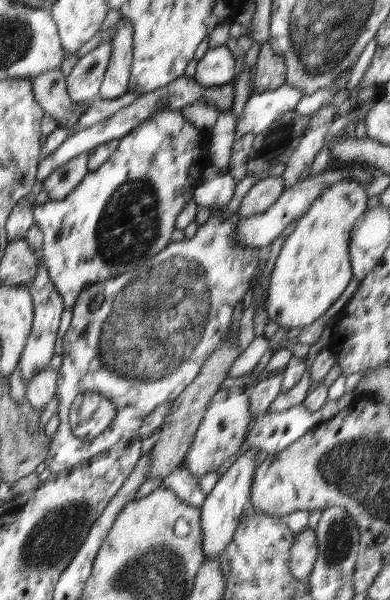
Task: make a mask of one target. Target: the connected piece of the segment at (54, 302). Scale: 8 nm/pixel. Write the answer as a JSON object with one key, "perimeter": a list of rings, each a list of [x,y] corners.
{"perimeter":[[[41,251],[37,252],[39,256],[39,269],[32,283],[31,297],[36,298],[36,330],[31,330],[32,338],[28,337],[28,350],[24,351],[24,362],[19,362],[20,372],[24,384],[30,384],[30,381],[42,370],[46,369],[50,364],[50,359],[54,356],[54,348],[56,348],[56,334],[58,334],[58,326],[60,324],[60,316],[65,309],[62,295],[56,291],[55,284],[52,283],[50,272],[47,265],[42,262]]]}

